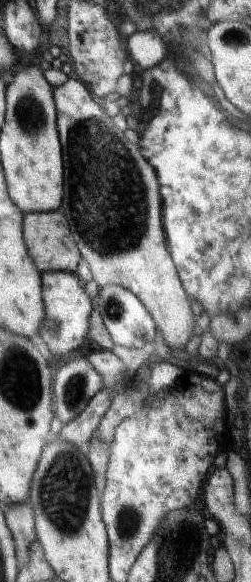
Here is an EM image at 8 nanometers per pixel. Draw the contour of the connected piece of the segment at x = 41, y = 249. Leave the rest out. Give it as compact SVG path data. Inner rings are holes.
M60 210L57 212L40 212L24 214L23 235L25 244L28 245L28 251L32 259L36 261L41 274L45 272L71 272L77 268L81 262L79 256L79 245L73 240L71 225L68 223L68 217Z

